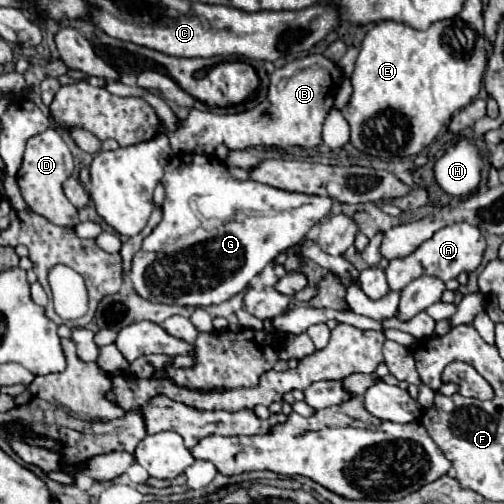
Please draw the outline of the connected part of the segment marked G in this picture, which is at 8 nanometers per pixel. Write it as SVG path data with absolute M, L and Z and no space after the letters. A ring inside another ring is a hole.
M177 154L165 168L161 180L165 186L163 200L163 220L159 226L143 238L141 250L133 256L129 278L135 292L149 300L161 304L179 304L179 306L209 306L221 304L231 296L239 294L249 286L249 282L283 250L297 246L305 234L329 214L333 200L329 196L307 196L283 192L255 180L233 180L227 172L223 160L217 160L211 154ZM211 196L231 196L229 200L211 202ZM245 204L251 204L251 212L245 210ZM203 218L217 218L219 224L205 228Z

